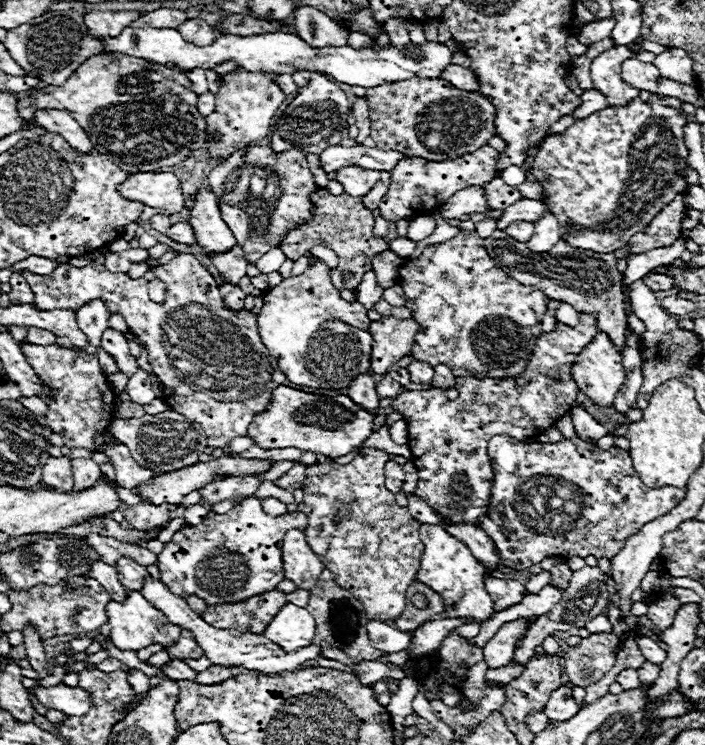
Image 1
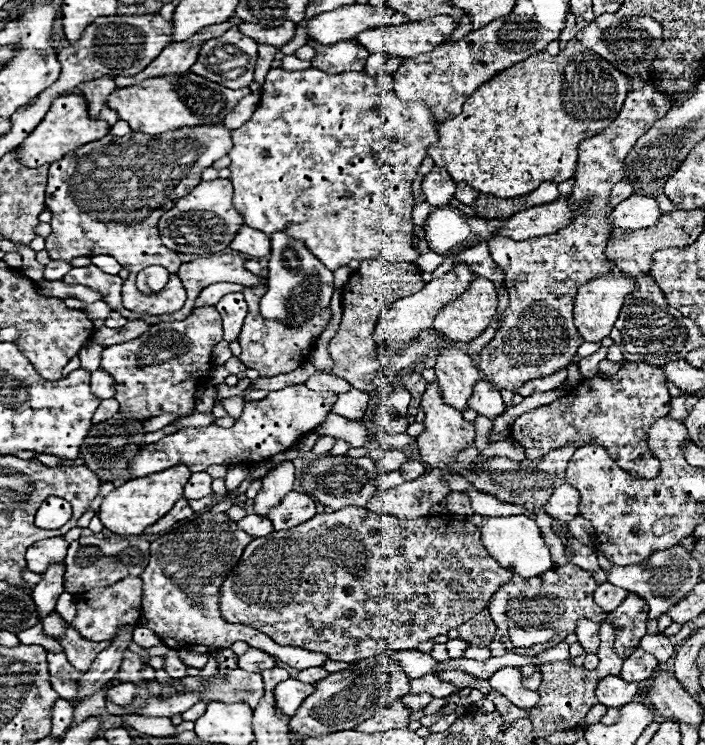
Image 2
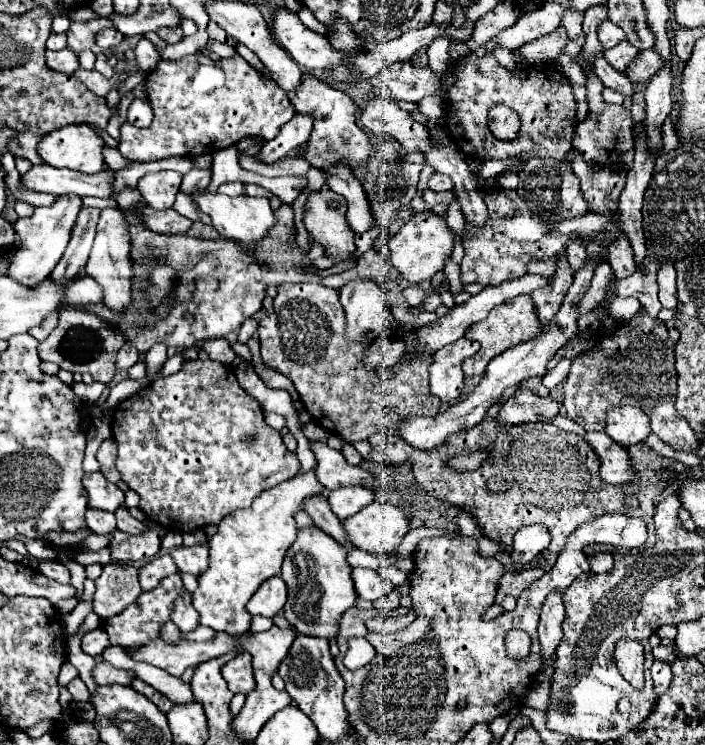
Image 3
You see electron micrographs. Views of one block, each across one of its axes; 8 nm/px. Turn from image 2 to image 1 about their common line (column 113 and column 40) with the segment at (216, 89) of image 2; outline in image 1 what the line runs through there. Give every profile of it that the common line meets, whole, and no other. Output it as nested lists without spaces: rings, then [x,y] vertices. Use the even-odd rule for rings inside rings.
[[[96,54],[88,58],[78,70],[66,80],[62,86],[46,86],[32,98],[18,100],[18,110],[24,120],[34,118],[34,110],[56,108],[68,112],[80,126],[86,130],[88,138],[102,154],[112,156],[112,162],[126,172],[142,172],[142,170],[160,170],[162,166],[174,166],[192,150],[198,150],[206,142],[206,124],[204,118],[196,110],[198,96],[192,92],[192,82],[184,72],[176,68],[168,68],[156,62],[148,62],[144,58],[132,58],[124,54]]]

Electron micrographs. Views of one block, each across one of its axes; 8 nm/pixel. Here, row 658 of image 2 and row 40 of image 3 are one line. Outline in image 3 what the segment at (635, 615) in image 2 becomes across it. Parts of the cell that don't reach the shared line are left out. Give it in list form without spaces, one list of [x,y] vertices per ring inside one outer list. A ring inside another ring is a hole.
[[[622,40],[620,44],[616,44],[614,48],[610,48],[610,50],[604,50],[604,58],[608,60],[608,64],[614,68],[614,70],[618,70],[618,72],[626,72],[628,70],[628,66],[630,66],[630,62],[636,58],[636,54],[638,54],[638,48],[634,48],[630,42],[626,42],[626,40]]]

